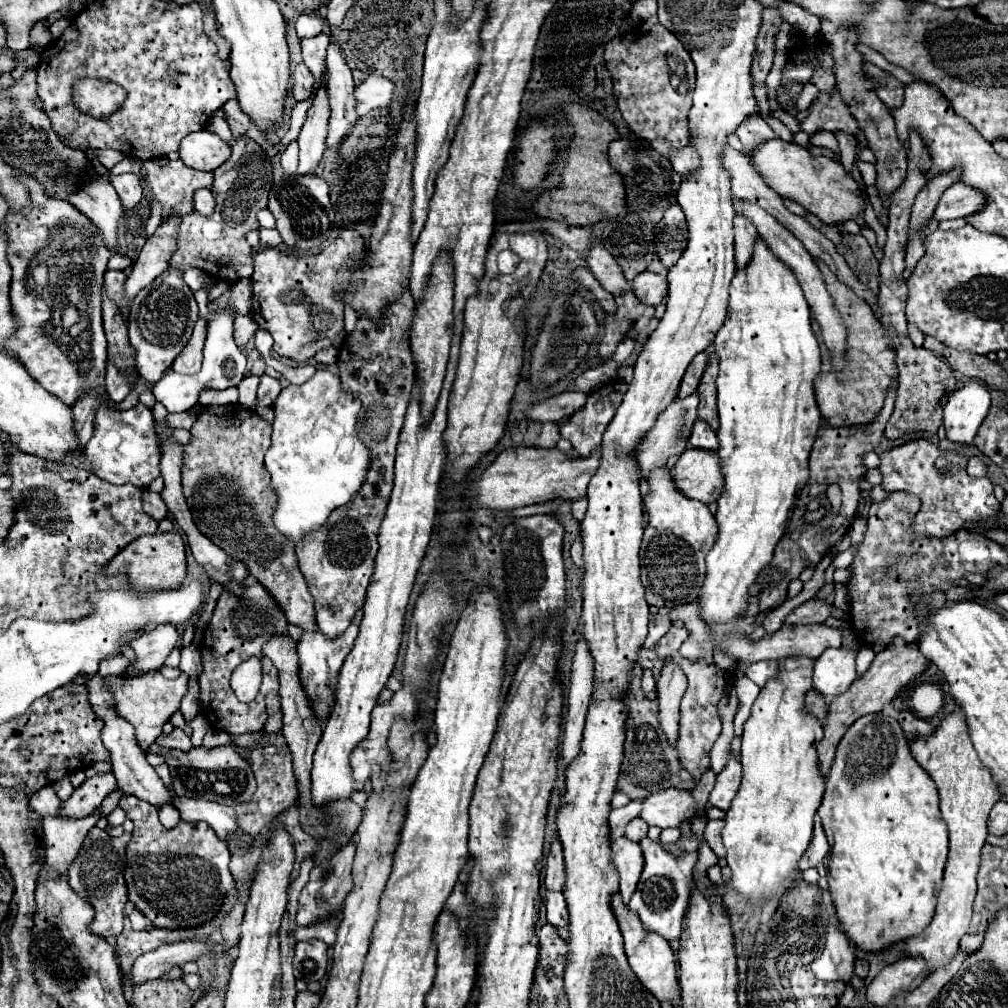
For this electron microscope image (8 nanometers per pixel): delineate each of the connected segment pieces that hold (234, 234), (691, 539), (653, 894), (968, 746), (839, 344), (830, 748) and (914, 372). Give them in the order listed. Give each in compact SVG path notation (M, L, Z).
M249 135L237 137L231 145L231 157L225 165L217 167L213 181L215 213L211 217L201 217L193 210L189 217L183 217L177 225L177 249L171 255L169 267L181 269L193 265L209 273L213 279L237 281L241 277L251 277L251 245L245 235L251 229L259 229L257 211L267 207L267 197L271 191L271 161L261 149L261 145Z
M669 465L655 467L655 471L649 473L649 493L643 497L645 511L649 513L649 523L645 527L643 543L641 543L641 579L645 585L645 597L649 605L655 607L667 607L673 609L675 605L691 603L703 585L705 579L705 555L711 549L711 545L717 539L717 521L709 507L705 503L697 503L695 499L689 499L677 491L677 483L673 483Z
M647 837L641 839L639 845L645 857L645 865L643 865L643 873L637 883L637 889L629 901L629 909L639 915L645 931L657 933L667 941L679 939L683 933L683 917L687 915L689 899L693 891L691 871L699 855L697 851L691 851L691 853L683 853L681 857L673 857L665 853L657 841L651 841Z
M963 711L947 715L935 733L927 739L911 741L911 753L915 761L931 775L939 789L941 817L949 827L949 857L943 873L943 887L937 895L937 909L931 923L923 929L923 935L903 941L903 953L907 957L923 957L927 973L935 973L939 967L949 965L959 951L959 941L969 929L971 907L975 901L975 877L979 871L981 847L987 841L987 815L997 799L1001 799L999 787L993 781L989 769L979 761L977 751L969 739Z
M733 199L733 209L735 209L737 215L745 215L745 219L749 219L749 221L755 225L759 237L765 241L765 245L769 247L769 251L773 251L773 255L779 257L779 261L785 261L785 265L795 273L795 277L797 277L797 281L799 281L799 285L801 285L801 289L803 289L803 293L805 293L805 299L807 299L809 307L813 309L817 323L819 323L821 329L823 329L823 341L825 341L827 349L829 349L831 355L833 355L833 363L835 363L835 367L839 369L839 367L841 367L841 353L843 353L843 349L845 349L845 327L843 327L843 323L841 323L841 317L839 317L837 309L833 307L833 301L831 301L831 297L829 297L829 293L827 293L827 289L825 289L821 271L819 271L817 265L813 263L811 255L805 251L803 243L797 241L797 237L791 235L791 233L789 233L777 219L773 219L765 209L757 207L757 205L749 203L749 201L737 201L737 199Z
M895 639L885 651L877 653L877 657L871 663L871 667L867 669L867 673L863 677L859 677L845 695L839 695L831 701L827 719L823 723L823 739L817 743L819 771L823 777L829 773L833 757L835 757L835 749L837 749L841 737L845 735L845 731L849 729L849 725L867 713L879 713L887 703L891 703L895 699L895 695L901 691L901 687L905 687L911 679L919 677L927 669L927 665L929 665L927 659L921 657L915 643L905 643L903 639Z
M897 339L897 369L899 369L899 389L897 389L897 401L895 401L895 411L885 427L885 437L887 439L899 439L905 437L907 433L917 433L917 431L927 431L935 433L937 427L941 425L943 419L943 405L957 389L955 381L957 375L955 371L939 357L935 357L931 351L923 347L915 347L911 339Z

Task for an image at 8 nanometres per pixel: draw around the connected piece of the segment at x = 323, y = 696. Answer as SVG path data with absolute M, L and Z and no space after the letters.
M351 624L351 627L337 639L327 639L325 635L317 633L303 633L301 641L297 643L297 655L299 655L299 681L303 685L303 691L311 703L311 709L319 723L325 723L335 707L335 693L337 693L337 677L341 671L341 665L347 657L347 653L353 649L355 639L359 635L359 627Z

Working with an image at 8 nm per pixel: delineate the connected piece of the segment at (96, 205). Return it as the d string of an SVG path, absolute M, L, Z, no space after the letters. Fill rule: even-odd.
M97 175L95 181L87 183L85 189L79 189L73 195L71 203L73 207L77 207L77 211L81 211L85 217L91 219L107 251L119 253L121 249L117 243L117 227L119 227L121 217L125 215L125 209L115 189L109 185L107 177Z

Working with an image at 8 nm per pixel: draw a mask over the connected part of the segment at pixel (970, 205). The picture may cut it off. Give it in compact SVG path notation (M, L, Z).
M955 183L941 195L933 217L937 221L967 217L967 215L979 211L981 203L985 203L981 193L977 193L975 189L971 189L965 183Z

